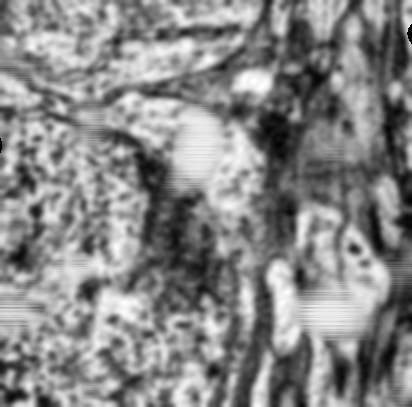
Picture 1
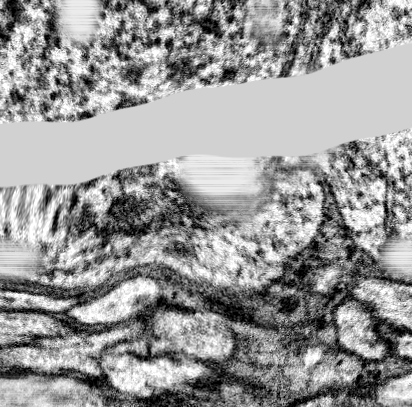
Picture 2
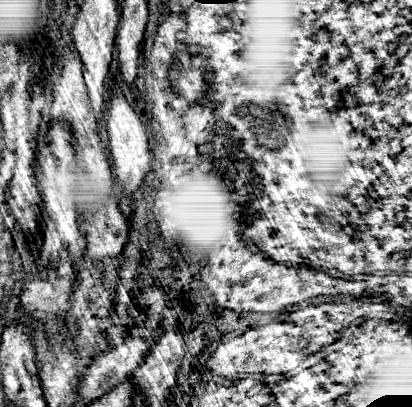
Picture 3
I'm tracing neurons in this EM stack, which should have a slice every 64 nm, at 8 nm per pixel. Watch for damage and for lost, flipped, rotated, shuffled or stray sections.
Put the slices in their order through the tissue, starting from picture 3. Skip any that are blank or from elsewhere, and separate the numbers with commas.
3, 2, 1

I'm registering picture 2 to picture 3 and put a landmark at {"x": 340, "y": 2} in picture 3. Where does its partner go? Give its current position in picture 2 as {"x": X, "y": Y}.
{"x": 11, "y": 24}

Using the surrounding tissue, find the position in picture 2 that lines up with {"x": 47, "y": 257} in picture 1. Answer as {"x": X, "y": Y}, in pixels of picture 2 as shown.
{"x": 173, "y": 42}

